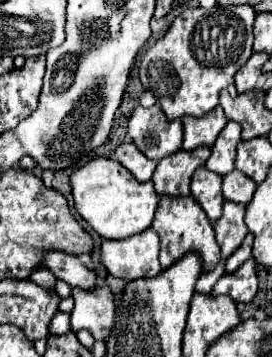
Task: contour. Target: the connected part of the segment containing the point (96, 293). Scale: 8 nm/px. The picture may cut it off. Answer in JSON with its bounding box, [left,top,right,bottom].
[70,287,116,341]

